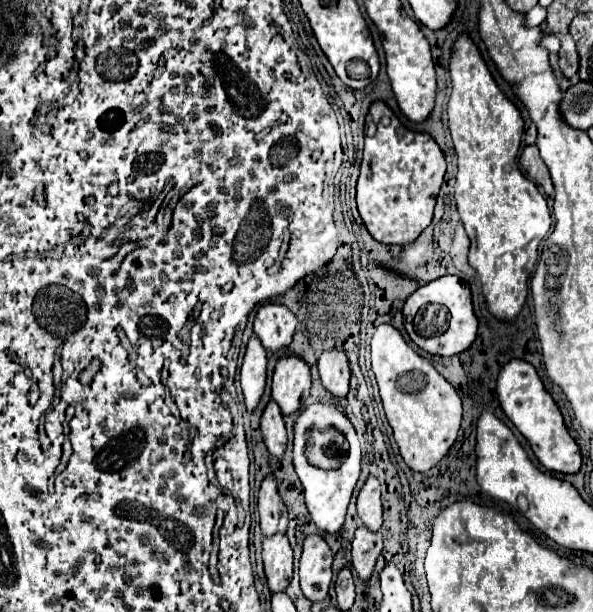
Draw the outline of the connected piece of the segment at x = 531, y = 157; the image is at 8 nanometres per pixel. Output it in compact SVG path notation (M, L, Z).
M525 146L521 156L519 156L519 164L525 168L527 176L543 188L543 192L547 196L553 196L553 182L551 182L551 176L549 176L549 170L545 166L545 162L541 160L539 156L539 150L537 146Z

